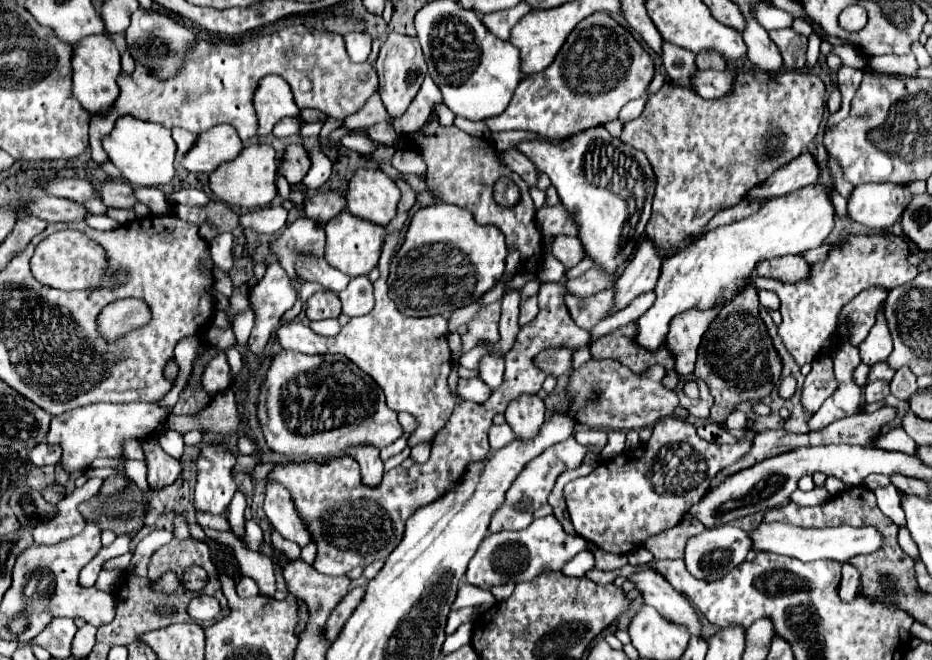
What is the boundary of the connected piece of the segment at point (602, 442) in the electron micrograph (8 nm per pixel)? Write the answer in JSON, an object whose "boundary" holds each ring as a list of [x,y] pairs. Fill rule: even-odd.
{"boundary":[[[583,429],[575,433],[577,443],[585,445],[587,449],[593,447],[593,451],[601,451],[607,445],[607,431],[601,429]]]}

